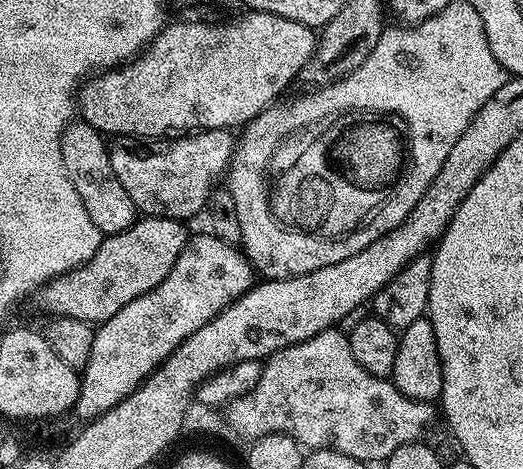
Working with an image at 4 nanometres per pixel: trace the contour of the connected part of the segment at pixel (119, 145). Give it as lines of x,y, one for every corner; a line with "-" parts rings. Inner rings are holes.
207,129
193,135
178,135
173,139
150,139
143,144
139,138
118,135
109,142
112,171
120,179
124,191
132,199
135,210
148,217
172,217
185,222
186,217
194,217
207,208
214,180
227,172
230,157
236,148
235,134
228,129

